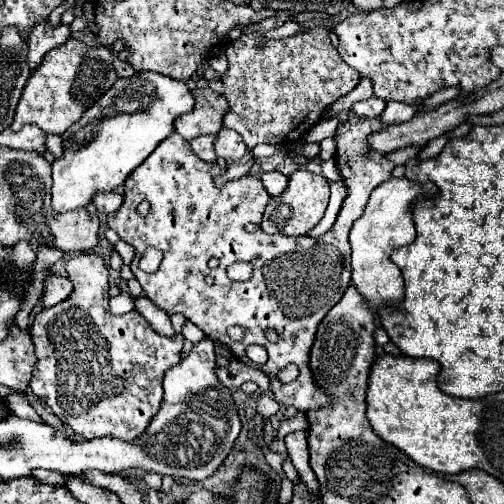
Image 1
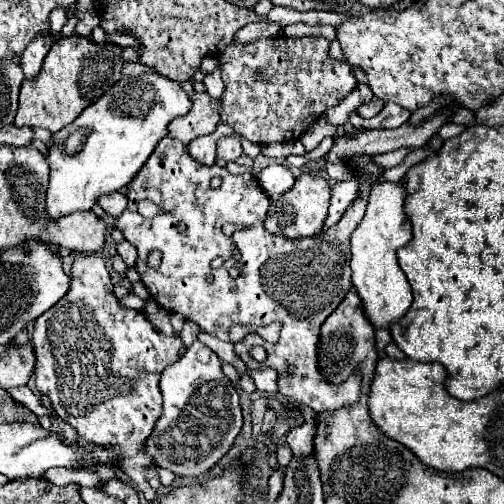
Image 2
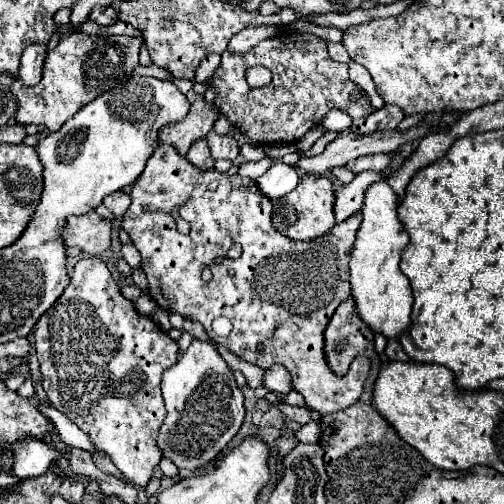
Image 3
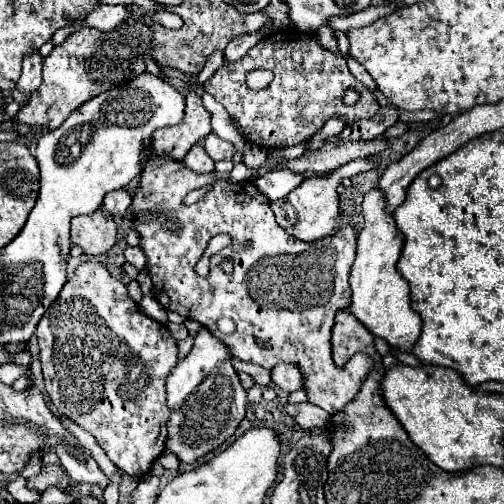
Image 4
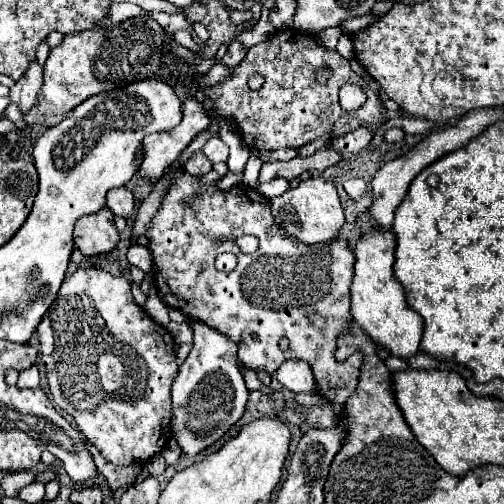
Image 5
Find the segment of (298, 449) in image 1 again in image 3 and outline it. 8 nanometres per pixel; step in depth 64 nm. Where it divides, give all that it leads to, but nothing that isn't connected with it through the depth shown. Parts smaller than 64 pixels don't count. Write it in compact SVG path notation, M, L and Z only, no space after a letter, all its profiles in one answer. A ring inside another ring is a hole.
M314 420L308 422L308 424L304 424L304 426L296 432L298 442L318 442L320 436L322 436L322 428L320 428L320 424L314 422Z

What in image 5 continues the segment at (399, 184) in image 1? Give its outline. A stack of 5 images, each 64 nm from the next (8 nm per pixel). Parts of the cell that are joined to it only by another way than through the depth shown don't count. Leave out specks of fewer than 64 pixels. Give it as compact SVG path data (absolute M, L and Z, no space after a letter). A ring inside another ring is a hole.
M376 230L366 238L360 238L354 250L354 284L352 284L352 308L350 314L354 322L368 332L366 336L380 348L386 348L392 356L412 358L420 352L422 340L422 318L412 312L404 298L404 288L398 284L392 272L394 264L394 232Z

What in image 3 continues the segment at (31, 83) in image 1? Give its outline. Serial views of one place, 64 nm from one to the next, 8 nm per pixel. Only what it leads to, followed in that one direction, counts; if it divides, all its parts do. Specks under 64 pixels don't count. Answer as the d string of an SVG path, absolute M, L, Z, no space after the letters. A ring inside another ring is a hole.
M80 30L60 38L58 46L50 50L44 60L42 82L38 86L24 86L18 79L10 86L12 94L18 98L16 122L46 126L50 132L58 130L90 100L132 76L134 68L140 66L138 54L142 44L144 40L140 36L90 36Z

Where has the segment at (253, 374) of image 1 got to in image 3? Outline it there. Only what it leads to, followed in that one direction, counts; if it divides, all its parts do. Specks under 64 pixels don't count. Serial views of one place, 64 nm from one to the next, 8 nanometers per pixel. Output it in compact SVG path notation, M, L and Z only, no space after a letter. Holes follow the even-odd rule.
M272 366L266 370L264 376L264 386L270 392L280 392L280 394L288 394L292 390L292 374L286 372L284 366Z

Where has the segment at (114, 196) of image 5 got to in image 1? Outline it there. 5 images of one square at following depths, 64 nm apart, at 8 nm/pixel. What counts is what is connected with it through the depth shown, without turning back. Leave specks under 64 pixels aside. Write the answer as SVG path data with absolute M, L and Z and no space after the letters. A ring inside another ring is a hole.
M100 192L100 194L94 196L92 202L96 204L96 208L98 208L100 212L104 212L104 214L114 214L114 212L118 212L118 210L122 208L124 196L118 194L118 192Z

